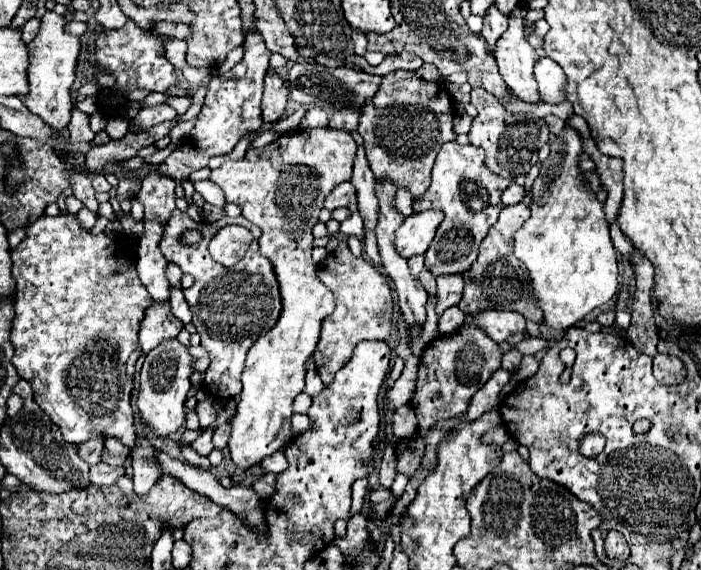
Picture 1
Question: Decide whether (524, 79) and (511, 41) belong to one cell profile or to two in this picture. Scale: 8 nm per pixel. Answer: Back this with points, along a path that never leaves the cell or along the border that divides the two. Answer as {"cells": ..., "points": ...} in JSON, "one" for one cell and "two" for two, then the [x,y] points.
{"cells":"one","points":[[526,64]]}

